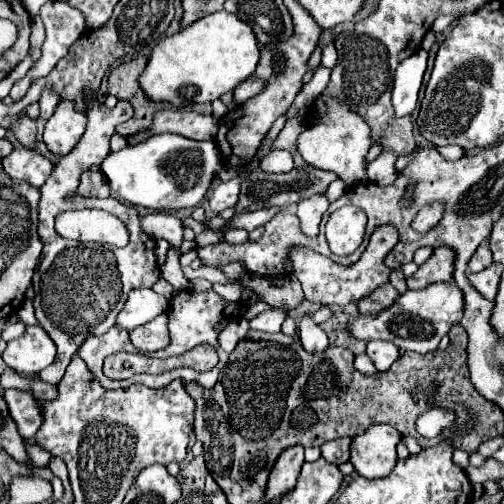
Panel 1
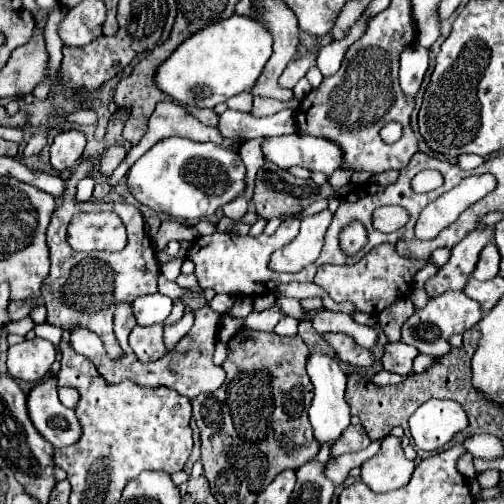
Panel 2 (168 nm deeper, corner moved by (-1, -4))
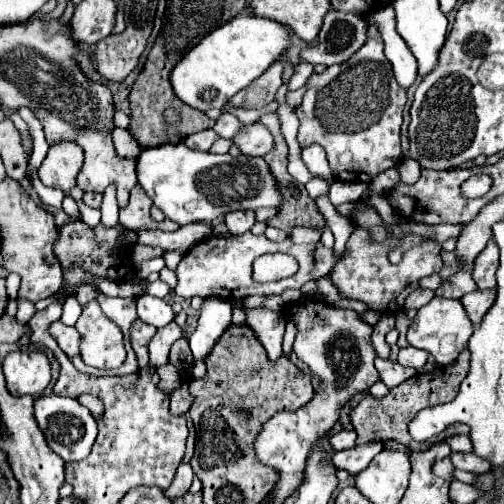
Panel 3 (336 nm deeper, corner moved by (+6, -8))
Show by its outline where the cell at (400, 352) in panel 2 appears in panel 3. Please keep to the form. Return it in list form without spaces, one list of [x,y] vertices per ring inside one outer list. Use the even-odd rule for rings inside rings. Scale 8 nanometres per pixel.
[[[407,346],[407,348],[401,348],[399,350],[397,362],[401,366],[407,366],[407,368],[421,368],[421,366],[425,366],[427,358],[429,358],[429,352],[419,350],[419,348],[413,348],[413,346]]]

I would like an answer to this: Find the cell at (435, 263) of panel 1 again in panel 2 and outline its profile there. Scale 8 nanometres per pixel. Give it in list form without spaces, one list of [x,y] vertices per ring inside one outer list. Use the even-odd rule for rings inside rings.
[[[480,226],[468,236],[464,236],[464,240],[460,240],[460,244],[452,248],[450,260],[438,270],[434,278],[426,282],[426,294],[434,298],[448,290],[464,290],[466,282],[470,280],[476,268],[482,248],[490,242],[492,236],[494,236],[494,230],[488,226]]]

